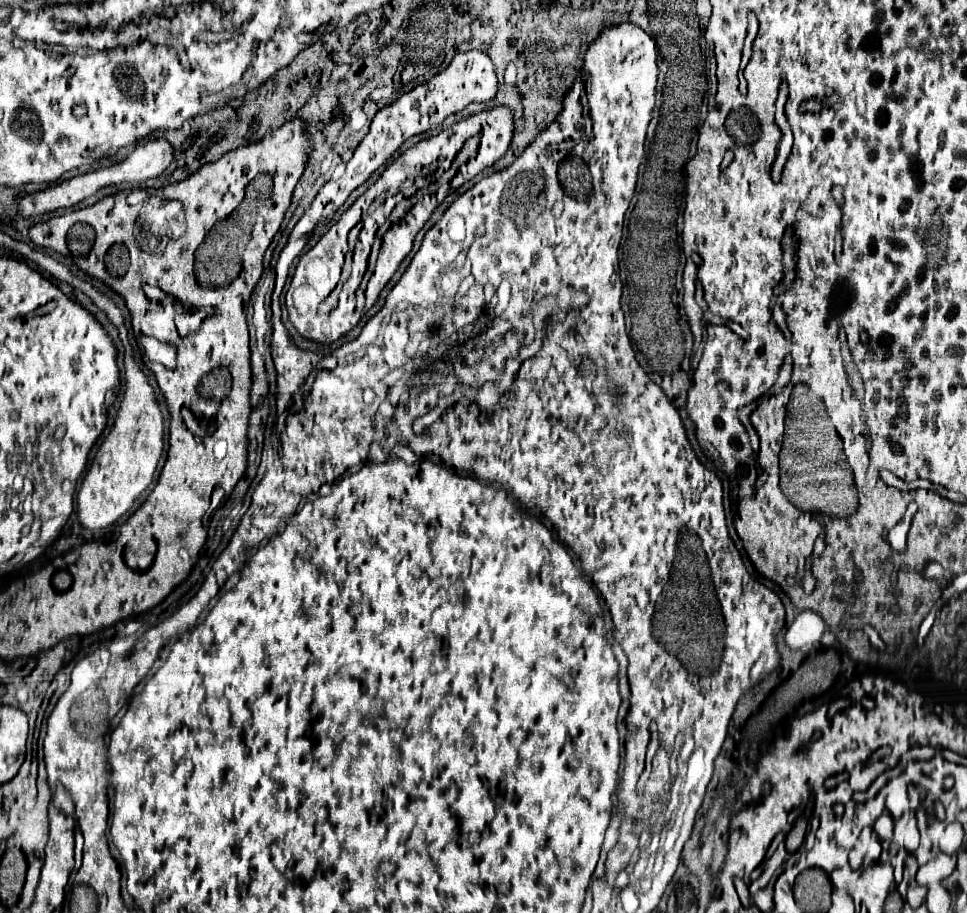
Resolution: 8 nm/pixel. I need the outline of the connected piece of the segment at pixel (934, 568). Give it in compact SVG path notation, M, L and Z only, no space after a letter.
M932 562L925 568L923 576L925 578L935 579L936 581L942 581L946 578L946 571L940 564Z

